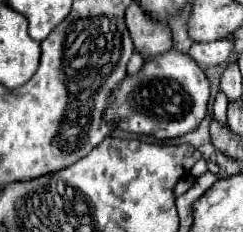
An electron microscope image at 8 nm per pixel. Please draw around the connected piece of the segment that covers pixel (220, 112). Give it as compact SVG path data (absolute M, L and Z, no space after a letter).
M219 91L215 105L213 105L213 117L215 121L219 121L221 125L227 125L227 97Z

